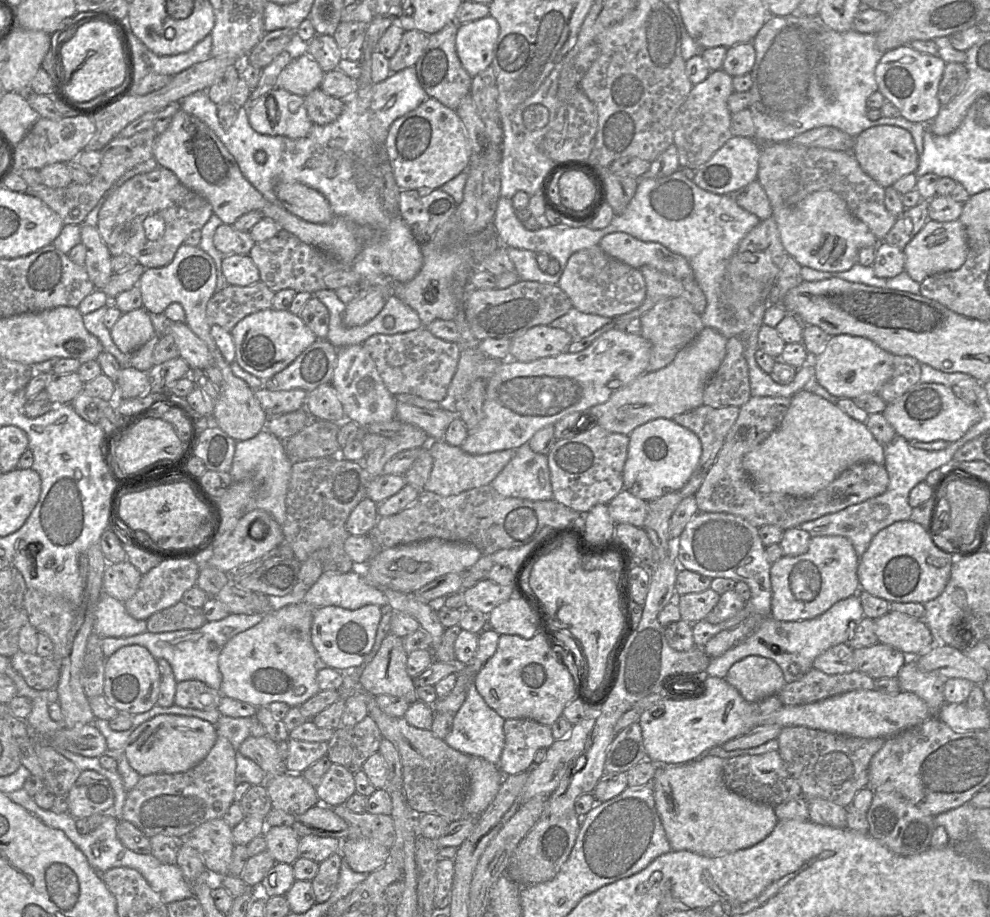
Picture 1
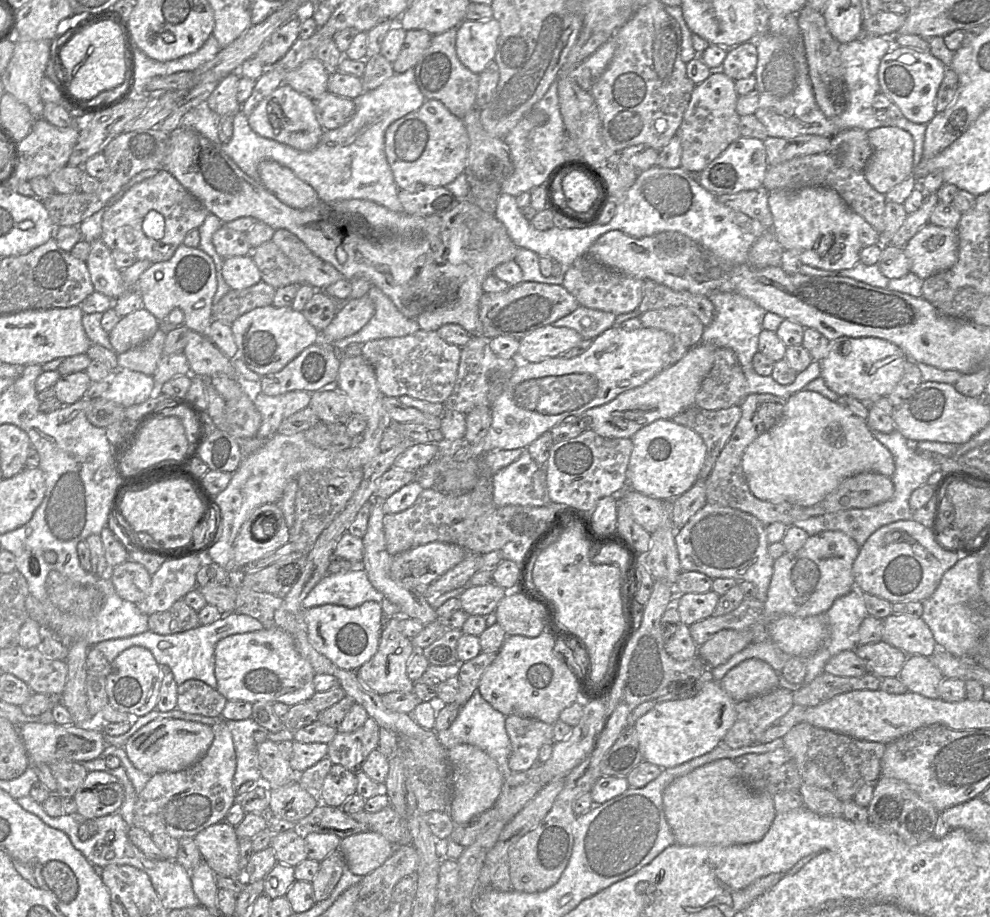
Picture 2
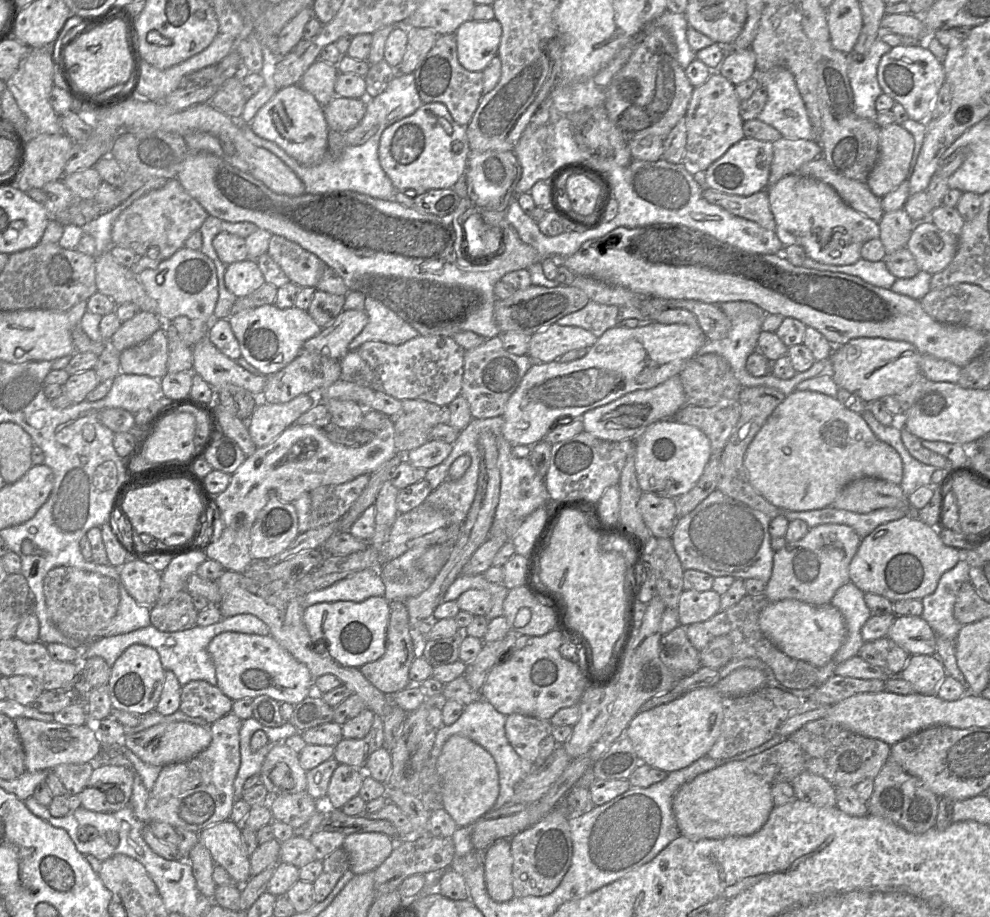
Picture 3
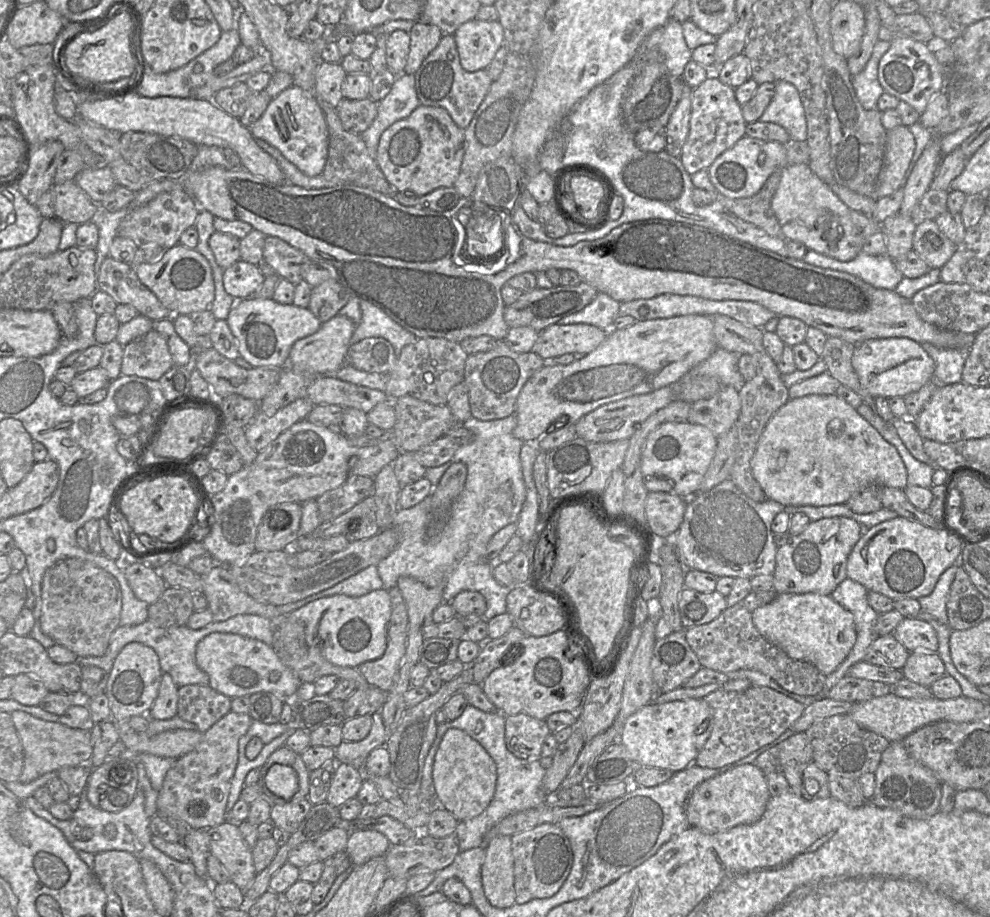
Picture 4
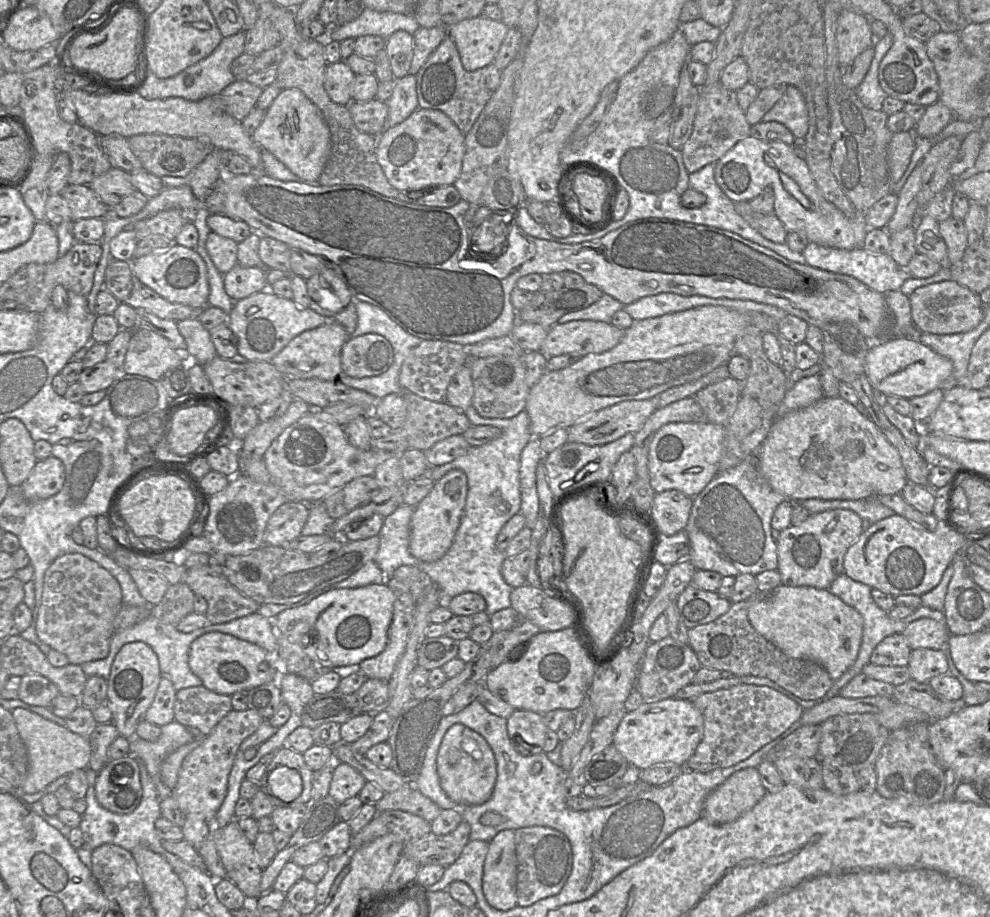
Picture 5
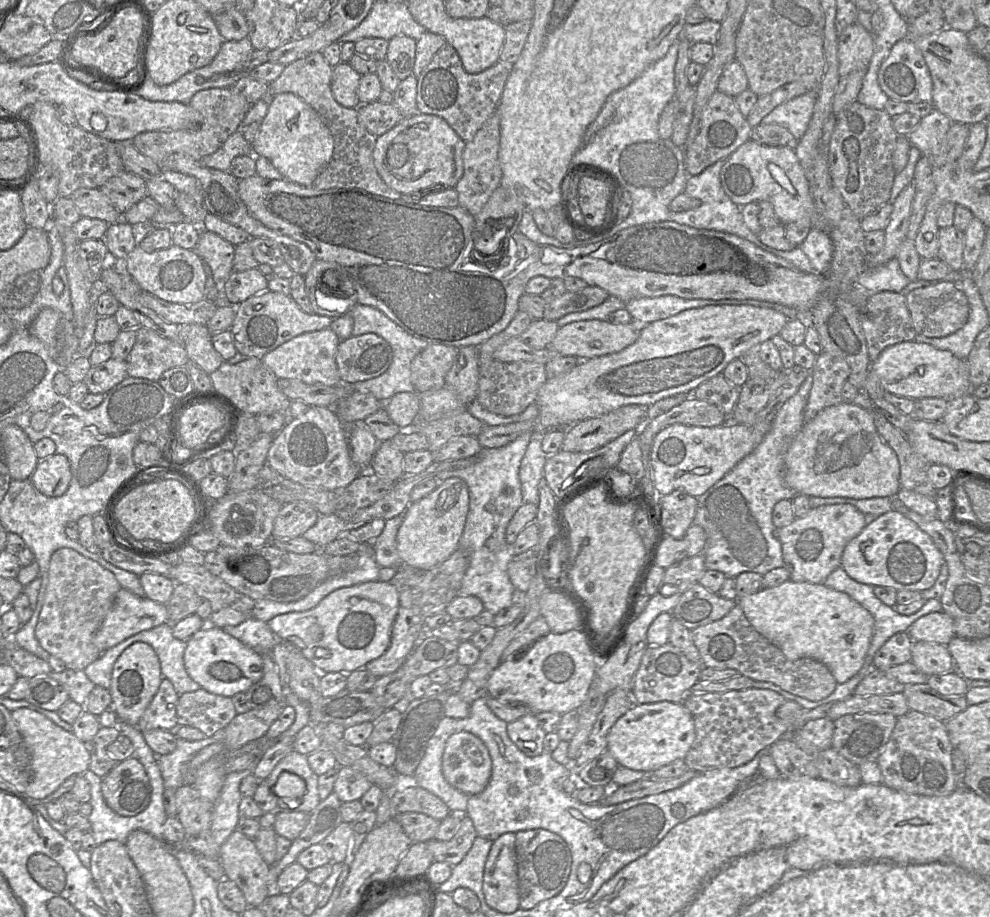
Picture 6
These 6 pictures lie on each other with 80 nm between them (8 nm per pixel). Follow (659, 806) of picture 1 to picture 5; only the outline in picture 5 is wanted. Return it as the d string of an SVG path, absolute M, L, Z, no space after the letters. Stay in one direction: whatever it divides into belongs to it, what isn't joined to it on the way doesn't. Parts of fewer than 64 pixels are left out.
M742 769L709 794L702 818L714 825L733 822L752 809L766 793L758 769Z

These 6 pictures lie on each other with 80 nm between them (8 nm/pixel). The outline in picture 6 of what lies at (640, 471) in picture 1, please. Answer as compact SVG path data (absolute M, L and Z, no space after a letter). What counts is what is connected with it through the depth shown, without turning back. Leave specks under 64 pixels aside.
M728 417L727 423L715 427L698 427L679 423L667 426L654 437L650 452L653 482L658 497L674 490L684 490L687 494L698 498L750 454L764 437L765 434L753 429L752 426L735 424Z

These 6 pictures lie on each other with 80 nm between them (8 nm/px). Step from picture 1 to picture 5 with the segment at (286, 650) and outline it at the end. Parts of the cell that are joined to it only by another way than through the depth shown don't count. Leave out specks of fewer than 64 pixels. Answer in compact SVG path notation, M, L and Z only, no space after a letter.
M217 631L205 633L191 643L188 663L191 671L201 679L202 685L218 694L233 695L236 692L248 692L260 685L278 681L277 662L273 654L256 644Z

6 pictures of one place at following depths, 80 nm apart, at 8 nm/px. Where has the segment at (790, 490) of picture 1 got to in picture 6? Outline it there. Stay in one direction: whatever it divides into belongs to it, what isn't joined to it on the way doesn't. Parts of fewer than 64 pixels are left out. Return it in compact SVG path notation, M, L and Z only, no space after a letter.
M850 402L827 407L805 422L785 457L786 483L807 496L894 498L901 489L899 475L897 455L879 435L872 413Z

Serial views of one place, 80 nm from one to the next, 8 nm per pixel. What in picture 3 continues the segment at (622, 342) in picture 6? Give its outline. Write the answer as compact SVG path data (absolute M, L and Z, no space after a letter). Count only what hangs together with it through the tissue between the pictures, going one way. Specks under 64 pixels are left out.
M554 323L530 336L527 355L534 362L552 362L571 350L590 348L597 339L583 328Z

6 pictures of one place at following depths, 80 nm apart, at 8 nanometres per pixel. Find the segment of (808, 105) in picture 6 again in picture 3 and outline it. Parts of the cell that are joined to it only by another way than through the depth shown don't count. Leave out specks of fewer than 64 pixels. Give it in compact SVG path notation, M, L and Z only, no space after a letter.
M776 66L765 72L755 71L753 77L767 91L767 102L757 118L777 129L784 138L817 141L793 74L785 67Z

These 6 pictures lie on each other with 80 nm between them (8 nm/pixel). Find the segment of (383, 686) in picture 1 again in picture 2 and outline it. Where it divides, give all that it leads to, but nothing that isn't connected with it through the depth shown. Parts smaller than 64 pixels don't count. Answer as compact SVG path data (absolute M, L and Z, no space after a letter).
M395 615L386 622L377 652L357 670L361 681L381 696L391 692L413 692L414 689L414 682L407 675L407 664L411 656L419 650L416 650L411 639L403 634L401 618L402 615Z

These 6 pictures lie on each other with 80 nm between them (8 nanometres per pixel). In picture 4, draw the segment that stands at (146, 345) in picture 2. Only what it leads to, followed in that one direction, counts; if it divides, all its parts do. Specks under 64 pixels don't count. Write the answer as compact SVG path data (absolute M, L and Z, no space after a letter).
M152 329L124 346L121 375L157 381L173 365L167 341Z

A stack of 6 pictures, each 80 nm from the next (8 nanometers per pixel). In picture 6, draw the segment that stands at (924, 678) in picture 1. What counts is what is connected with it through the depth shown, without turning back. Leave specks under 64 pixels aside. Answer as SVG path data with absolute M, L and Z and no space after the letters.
M914 641L911 655L911 662L927 677L943 674L952 669L952 656L947 645Z

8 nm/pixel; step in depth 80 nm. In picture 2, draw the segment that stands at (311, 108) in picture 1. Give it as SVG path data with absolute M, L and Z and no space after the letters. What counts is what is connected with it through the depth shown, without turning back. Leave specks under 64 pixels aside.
M326 92L314 99L315 113L324 130L333 130L345 125L355 113L352 99Z

